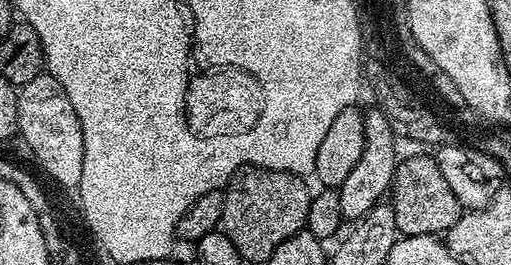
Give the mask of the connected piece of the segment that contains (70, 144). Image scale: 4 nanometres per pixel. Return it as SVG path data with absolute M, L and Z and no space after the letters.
M44 71L18 90L18 127L20 138L29 145L42 167L61 185L78 188L84 162L84 136L76 109L64 88Z

